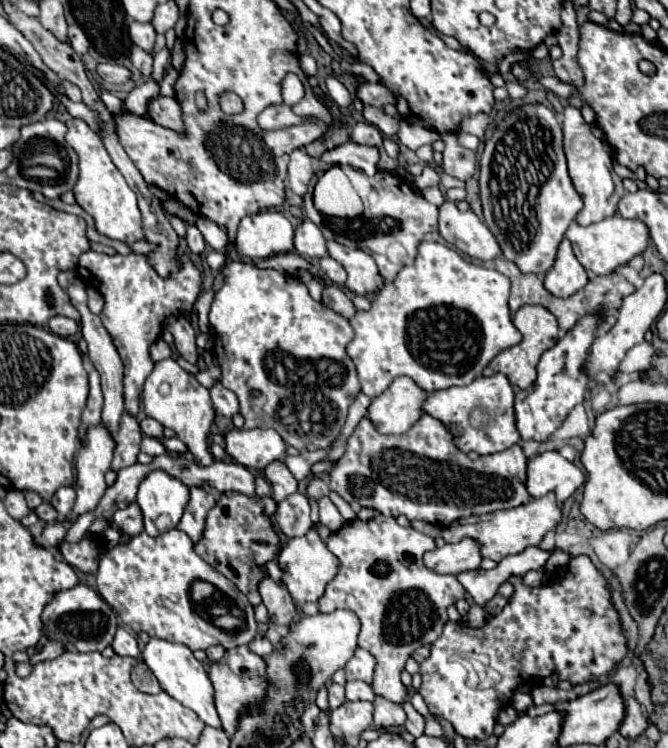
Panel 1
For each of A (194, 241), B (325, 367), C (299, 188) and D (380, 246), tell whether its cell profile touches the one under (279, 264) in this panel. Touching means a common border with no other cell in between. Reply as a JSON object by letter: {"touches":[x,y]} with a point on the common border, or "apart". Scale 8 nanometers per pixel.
{"A":"apart","B":{"touches":[273,269]},"C":"apart","D":"apart"}

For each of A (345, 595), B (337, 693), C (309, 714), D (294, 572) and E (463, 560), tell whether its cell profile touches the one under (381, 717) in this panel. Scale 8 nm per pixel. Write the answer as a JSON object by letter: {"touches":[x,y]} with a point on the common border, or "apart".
{"A":{"touches":[388,699]},"B":"apart","C":"apart","D":"apart","E":"apart"}

